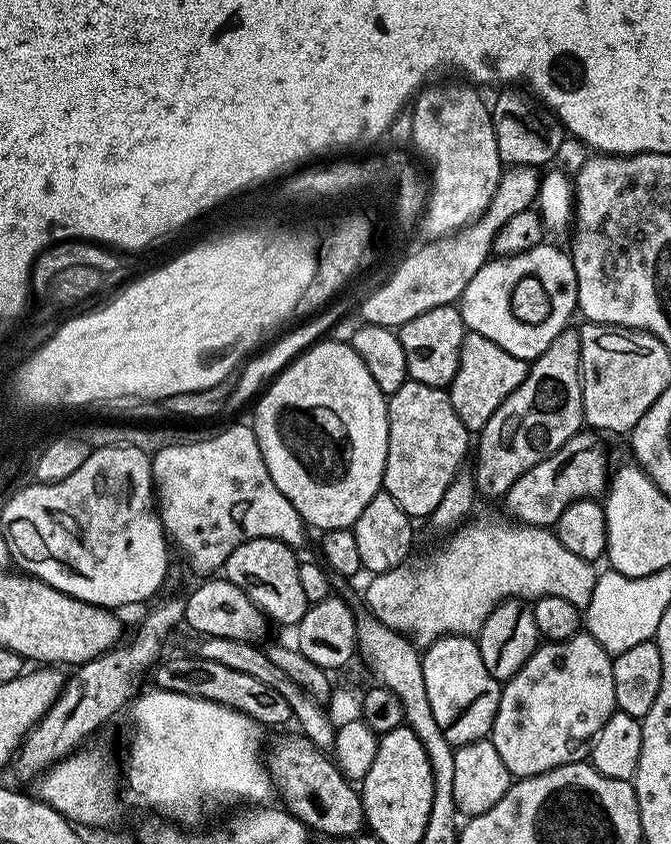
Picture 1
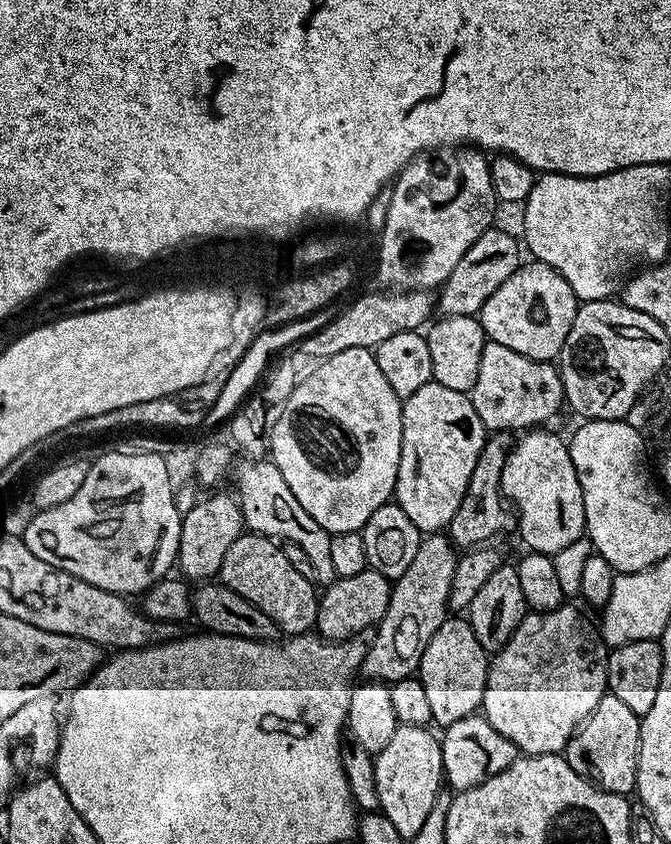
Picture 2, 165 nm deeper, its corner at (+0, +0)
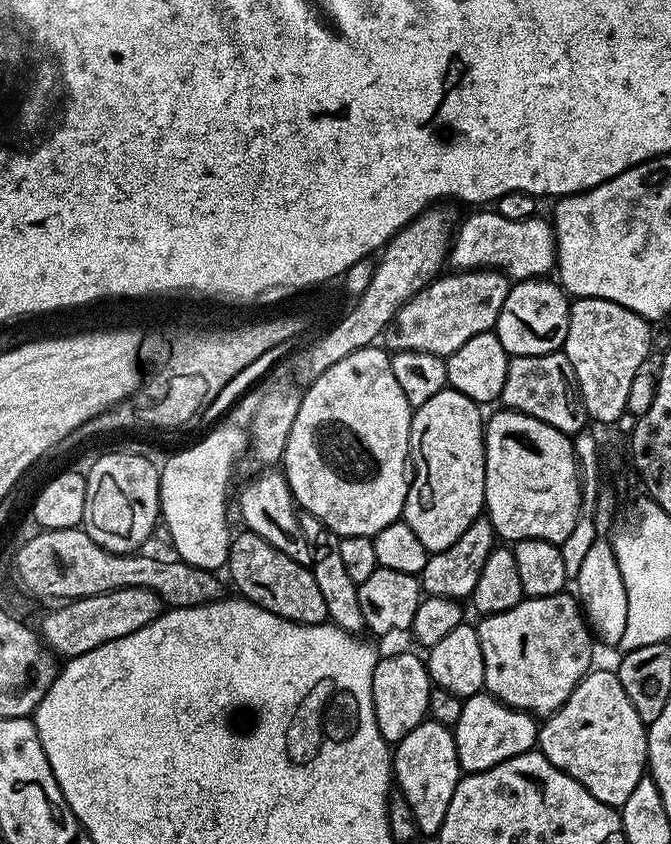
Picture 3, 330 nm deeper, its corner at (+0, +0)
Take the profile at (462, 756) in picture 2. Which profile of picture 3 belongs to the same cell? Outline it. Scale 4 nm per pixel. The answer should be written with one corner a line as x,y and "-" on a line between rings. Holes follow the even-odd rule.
481,690
464,700
454,735
461,773
485,772
518,754
533,751
538,744
538,720
531,712
511,708

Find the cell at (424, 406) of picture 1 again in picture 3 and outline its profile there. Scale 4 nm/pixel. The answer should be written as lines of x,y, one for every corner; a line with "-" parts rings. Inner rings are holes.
444,387
434,398
415,409
410,422
410,483
404,503
403,523
418,534
418,542
428,553
441,552
485,511
484,425
481,405
466,394

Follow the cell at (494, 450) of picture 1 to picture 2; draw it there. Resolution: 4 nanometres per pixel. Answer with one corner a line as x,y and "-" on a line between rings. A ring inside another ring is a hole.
497,432
489,435
482,446
482,454
478,454
478,462
474,466
474,474
470,474
470,486
466,486
466,494
462,498
462,506
458,506
458,514
449,522
446,535
453,545
460,550
471,550
487,545
504,528
504,507
500,483
502,482
502,466
504,459
514,443
508,432

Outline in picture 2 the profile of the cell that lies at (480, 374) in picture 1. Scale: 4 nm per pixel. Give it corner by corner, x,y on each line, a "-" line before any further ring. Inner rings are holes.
488,340
482,350
478,382
474,382
470,395
478,418
482,418
485,429
492,434
512,428
532,430
547,425
544,423
566,404
560,369
555,363
532,360
493,340

